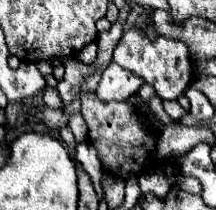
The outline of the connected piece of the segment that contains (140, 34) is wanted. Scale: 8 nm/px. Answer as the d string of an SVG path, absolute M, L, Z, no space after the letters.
M134 26L124 32L114 50L114 62L150 84L162 100L176 100L194 80L194 66L188 46L180 40L164 36L156 36L156 40L150 40L140 26Z

